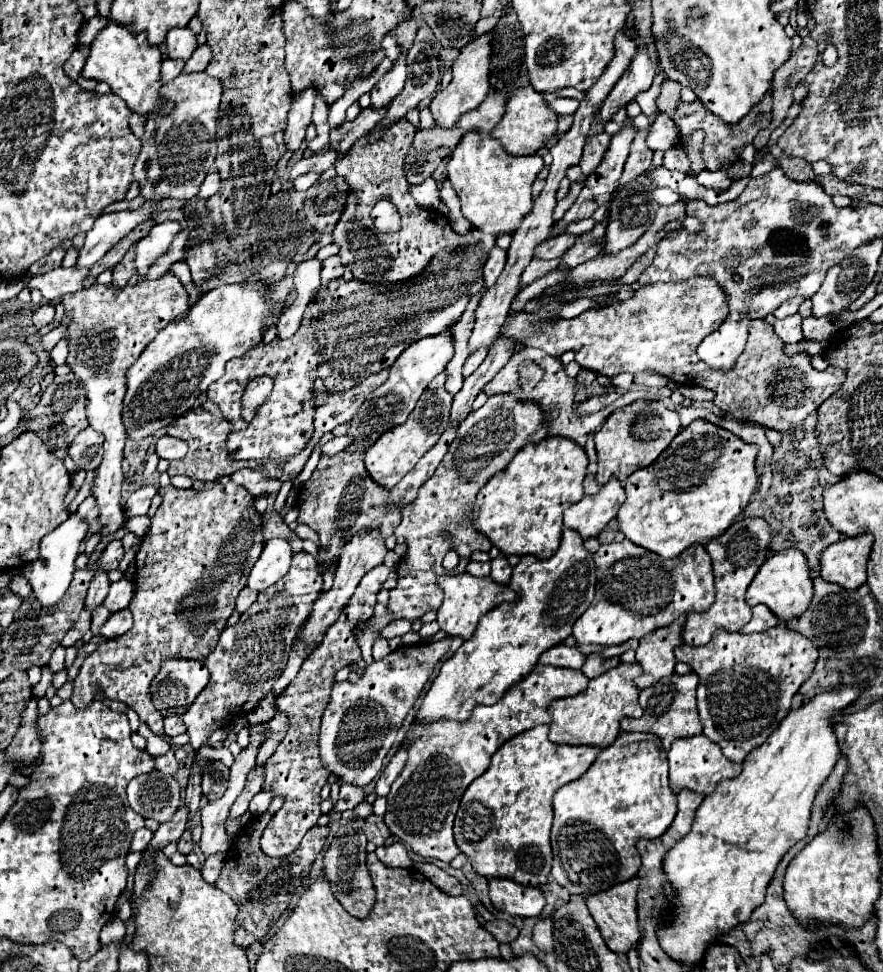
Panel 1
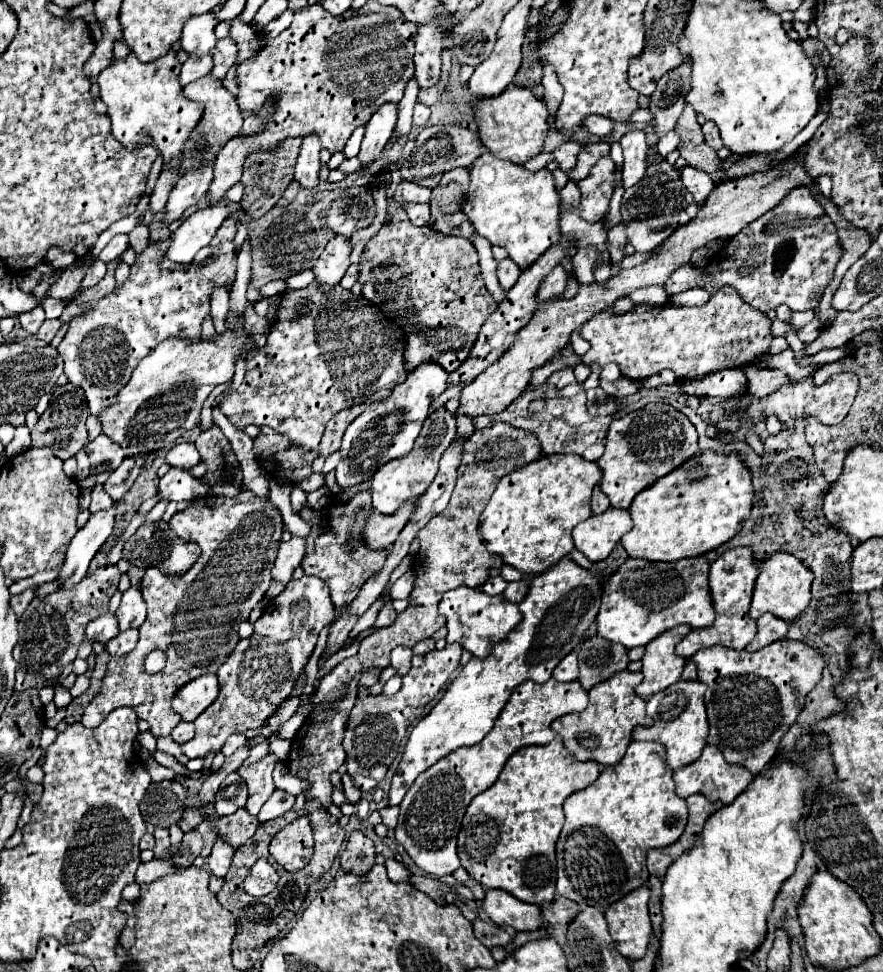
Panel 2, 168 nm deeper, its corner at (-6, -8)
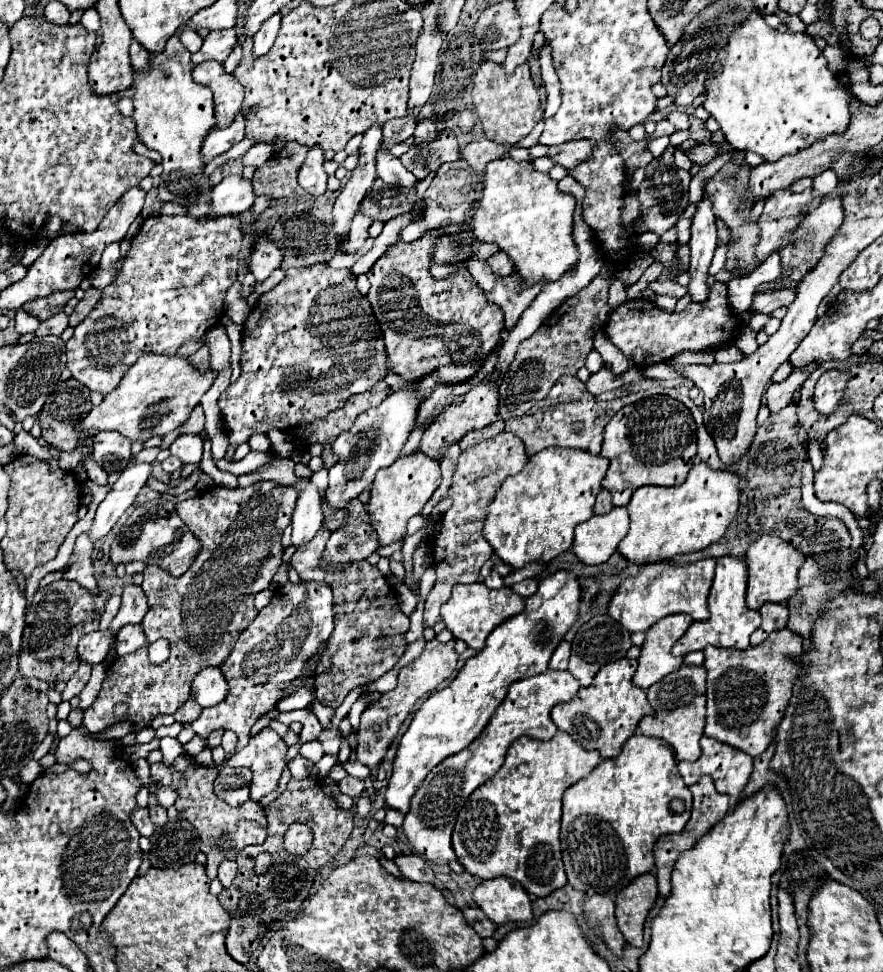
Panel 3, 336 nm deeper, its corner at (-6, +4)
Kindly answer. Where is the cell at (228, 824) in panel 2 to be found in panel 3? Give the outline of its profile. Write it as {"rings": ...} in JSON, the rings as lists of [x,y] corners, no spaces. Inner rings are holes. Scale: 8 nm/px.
{"rings":[[[177,756],[173,762],[173,768],[181,774],[179,786],[177,786],[177,802],[175,808],[179,810],[179,818],[189,820],[195,830],[199,832],[199,840],[201,840],[201,852],[207,856],[207,876],[211,880],[217,878],[217,868],[223,860],[237,860],[237,856],[241,854],[241,850],[249,844],[263,844],[267,838],[267,820],[265,820],[265,812],[263,806],[259,802],[245,802],[239,808],[231,808],[229,804],[225,804],[221,798],[217,798],[214,793],[213,784],[219,774],[217,768],[205,768],[205,766],[197,766],[193,764],[187,756]]]}

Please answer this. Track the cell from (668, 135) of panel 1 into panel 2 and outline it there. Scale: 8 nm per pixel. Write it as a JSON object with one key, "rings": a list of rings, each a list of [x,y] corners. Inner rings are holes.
{"rings":[[[675,130],[667,132],[667,134],[665,134],[657,144],[659,154],[666,157],[669,153],[673,152],[673,150],[677,150],[679,142],[680,138],[675,134]]]}

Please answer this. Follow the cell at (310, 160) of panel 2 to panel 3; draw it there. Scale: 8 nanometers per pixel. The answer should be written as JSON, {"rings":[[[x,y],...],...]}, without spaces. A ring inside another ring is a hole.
{"rings":[[[311,148],[299,170],[299,184],[313,196],[321,196],[327,190],[327,174],[323,170],[323,162],[323,150]]]}

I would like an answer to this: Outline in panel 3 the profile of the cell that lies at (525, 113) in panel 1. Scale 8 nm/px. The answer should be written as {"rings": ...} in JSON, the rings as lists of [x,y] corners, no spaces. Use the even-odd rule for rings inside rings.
{"rings":[[[485,60],[475,76],[473,86],[473,104],[481,118],[485,136],[489,140],[495,140],[499,144],[515,146],[519,140],[523,140],[539,120],[543,120],[543,108],[539,102],[537,88],[529,76],[529,66],[521,64],[515,68],[513,74],[505,72],[501,64],[495,64],[491,60]]]}

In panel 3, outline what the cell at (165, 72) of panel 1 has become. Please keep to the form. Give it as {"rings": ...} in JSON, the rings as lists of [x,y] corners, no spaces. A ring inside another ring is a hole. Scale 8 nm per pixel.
{"rings":[[[229,28],[229,30],[217,30],[211,32],[205,40],[199,52],[191,54],[191,64],[197,66],[205,60],[215,60],[215,62],[225,62],[225,58],[231,54],[231,50],[235,48],[235,44],[239,42],[239,32],[237,28]]]}

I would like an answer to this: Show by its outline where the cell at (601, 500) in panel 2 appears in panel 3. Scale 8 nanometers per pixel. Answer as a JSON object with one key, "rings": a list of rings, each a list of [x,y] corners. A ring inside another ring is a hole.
{"rings":[[[601,490],[597,496],[597,502],[595,502],[595,514],[607,514],[611,508],[613,508],[613,504],[611,504],[609,492]]]}

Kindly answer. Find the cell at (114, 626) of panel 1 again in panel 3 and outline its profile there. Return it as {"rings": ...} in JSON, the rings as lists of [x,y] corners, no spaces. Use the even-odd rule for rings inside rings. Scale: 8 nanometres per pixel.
{"rings":[[[127,624],[117,634],[117,654],[125,656],[135,652],[137,648],[145,646],[145,634],[141,632],[139,624]]]}

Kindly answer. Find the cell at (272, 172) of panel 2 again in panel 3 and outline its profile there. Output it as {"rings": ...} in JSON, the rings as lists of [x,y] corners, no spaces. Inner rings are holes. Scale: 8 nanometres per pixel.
{"rings":[[[289,142],[283,150],[277,150],[269,162],[259,166],[253,176],[257,196],[269,194],[273,198],[285,198],[297,188],[297,172],[305,162],[309,148]]]}

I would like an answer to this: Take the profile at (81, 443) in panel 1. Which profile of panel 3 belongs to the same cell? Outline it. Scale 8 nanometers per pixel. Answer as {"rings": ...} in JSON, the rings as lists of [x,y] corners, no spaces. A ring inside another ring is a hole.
{"rings":[[[99,432],[93,438],[93,456],[107,474],[123,472],[131,460],[131,440],[117,432]]]}

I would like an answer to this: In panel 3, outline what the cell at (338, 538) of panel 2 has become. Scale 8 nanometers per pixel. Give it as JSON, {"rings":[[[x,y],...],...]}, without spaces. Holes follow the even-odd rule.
{"rings":[[[321,528],[317,536],[301,546],[293,558],[291,566],[299,574],[303,582],[323,582],[333,590],[333,610],[335,610],[335,630],[333,636],[327,642],[327,650],[319,660],[317,666],[317,676],[315,676],[315,698],[323,706],[339,708],[345,696],[359,688],[365,686],[367,682],[373,682],[381,678],[385,672],[389,672],[397,660],[403,656],[407,640],[393,640],[393,642],[379,642],[379,638],[393,638],[393,636],[403,636],[409,630],[409,618],[397,610],[389,614],[377,614],[381,612],[383,606],[393,606],[395,592],[383,578],[383,574],[377,570],[377,566],[367,564],[361,560],[361,564],[349,564],[349,568],[341,572],[321,572],[319,568],[319,558],[321,552],[325,550],[325,542],[329,540],[331,532],[327,528]],[[369,626],[379,626],[379,628],[369,628]]]}

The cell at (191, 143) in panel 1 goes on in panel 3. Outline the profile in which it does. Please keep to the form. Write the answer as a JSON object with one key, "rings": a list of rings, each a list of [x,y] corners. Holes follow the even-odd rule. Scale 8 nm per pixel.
{"rings":[[[205,62],[193,68],[193,80],[205,84],[215,94],[215,118],[217,128],[225,128],[233,122],[233,114],[239,112],[243,102],[243,88],[237,80],[225,72],[217,62]]]}

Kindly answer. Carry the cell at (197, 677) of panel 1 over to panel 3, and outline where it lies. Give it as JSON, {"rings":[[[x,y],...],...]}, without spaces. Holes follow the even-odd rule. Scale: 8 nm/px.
{"rings":[[[219,668],[201,670],[197,674],[197,678],[193,680],[193,688],[191,688],[191,696],[203,708],[223,702],[227,698],[227,692],[229,692],[229,684],[227,684],[225,676],[219,672]]]}

